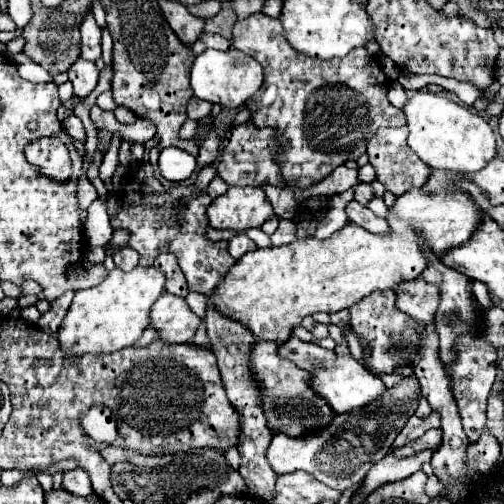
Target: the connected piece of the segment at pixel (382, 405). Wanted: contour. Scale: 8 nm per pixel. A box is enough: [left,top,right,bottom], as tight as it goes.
[267,376,421,492]

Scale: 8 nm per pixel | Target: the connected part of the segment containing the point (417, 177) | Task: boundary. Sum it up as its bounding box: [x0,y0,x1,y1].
[367,128,431,196]

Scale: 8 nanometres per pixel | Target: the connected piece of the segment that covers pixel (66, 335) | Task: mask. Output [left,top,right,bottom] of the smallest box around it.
[57,266,165,356]

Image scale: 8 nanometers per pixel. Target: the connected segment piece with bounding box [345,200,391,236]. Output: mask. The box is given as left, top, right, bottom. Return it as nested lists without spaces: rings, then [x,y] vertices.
[[[355,200],[349,202],[349,206],[347,206],[345,212],[347,212],[347,216],[349,216],[351,222],[355,222],[357,226],[361,226],[361,228],[373,232],[373,234],[381,234],[381,236],[389,236],[391,234],[391,228],[389,228],[389,224],[387,224],[385,218],[375,216],[369,208],[361,206]]]

